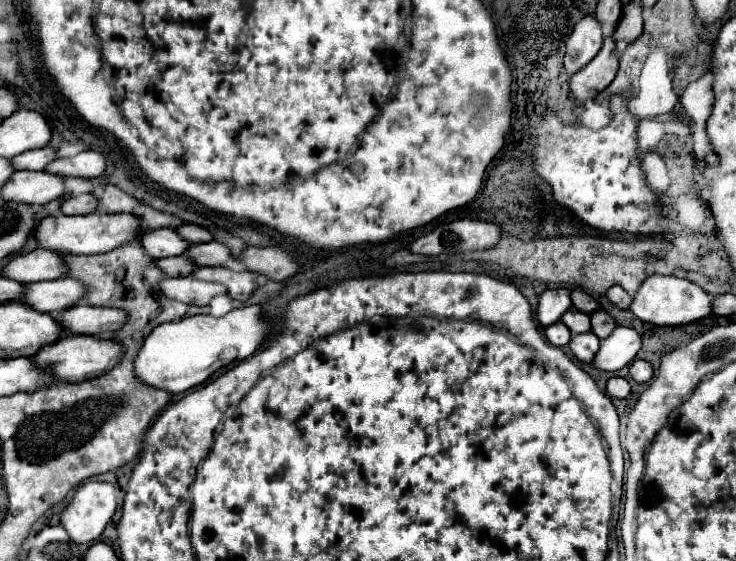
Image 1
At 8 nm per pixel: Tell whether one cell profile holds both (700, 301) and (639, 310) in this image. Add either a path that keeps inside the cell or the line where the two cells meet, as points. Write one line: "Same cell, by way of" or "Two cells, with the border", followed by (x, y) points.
Same cell, by way of (669, 305)

